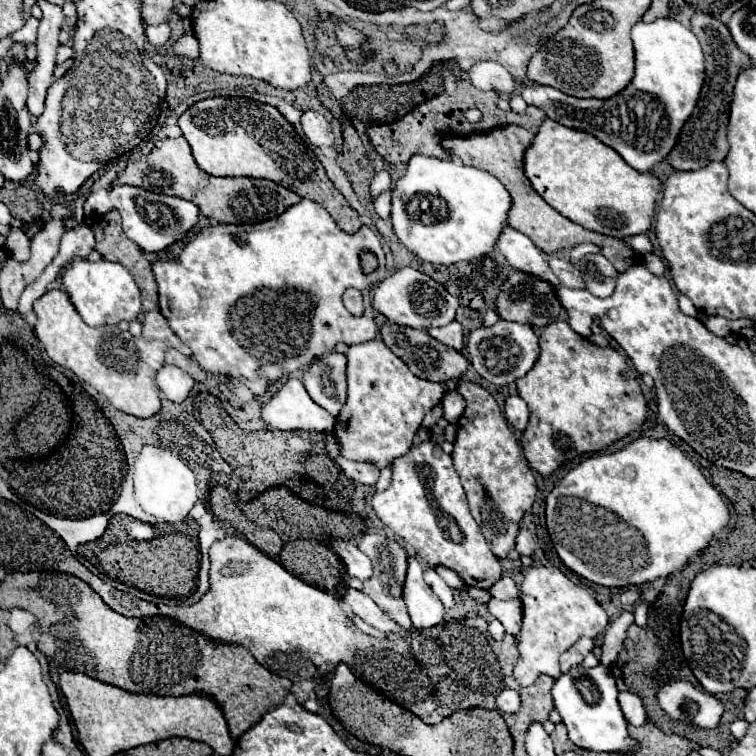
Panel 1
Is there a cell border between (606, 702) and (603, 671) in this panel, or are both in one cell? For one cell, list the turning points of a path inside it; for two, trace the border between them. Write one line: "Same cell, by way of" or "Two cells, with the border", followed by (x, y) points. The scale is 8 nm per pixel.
Same cell, by way of (605, 685)

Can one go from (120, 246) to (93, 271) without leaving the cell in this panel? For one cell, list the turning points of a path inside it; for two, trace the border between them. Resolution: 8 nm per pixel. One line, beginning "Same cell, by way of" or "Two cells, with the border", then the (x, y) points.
Two cells, with the border (102, 259), (122, 264), (132, 274), (136, 284), (140, 287), (142, 311), (136, 316), (136, 319)

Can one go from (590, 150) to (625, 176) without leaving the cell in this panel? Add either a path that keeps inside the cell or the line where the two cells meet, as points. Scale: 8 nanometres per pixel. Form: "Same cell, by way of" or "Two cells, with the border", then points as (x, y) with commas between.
Same cell, by way of (608, 180)

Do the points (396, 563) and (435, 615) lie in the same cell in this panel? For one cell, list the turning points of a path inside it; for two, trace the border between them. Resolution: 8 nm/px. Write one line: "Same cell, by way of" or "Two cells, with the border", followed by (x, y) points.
Two cells, with the border (410, 557), (408, 558), (408, 569), (405, 584), (403, 587), (403, 597), (408, 609), (408, 614), (410, 615), (413, 624), (413, 630)

